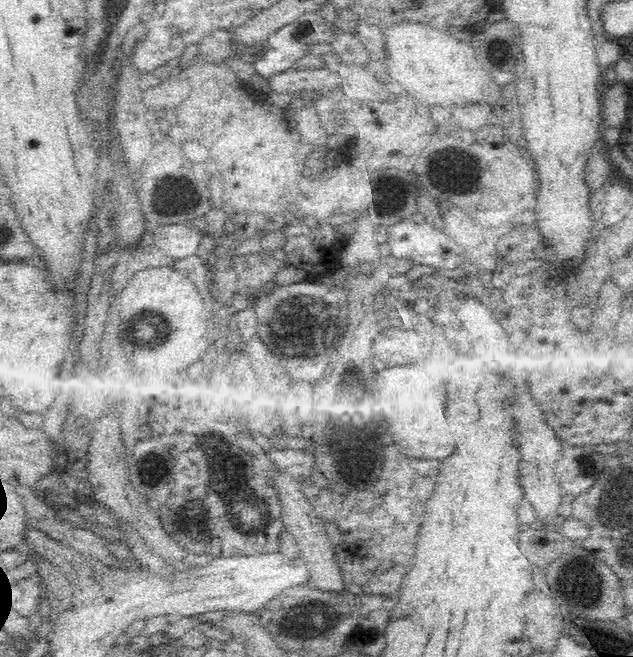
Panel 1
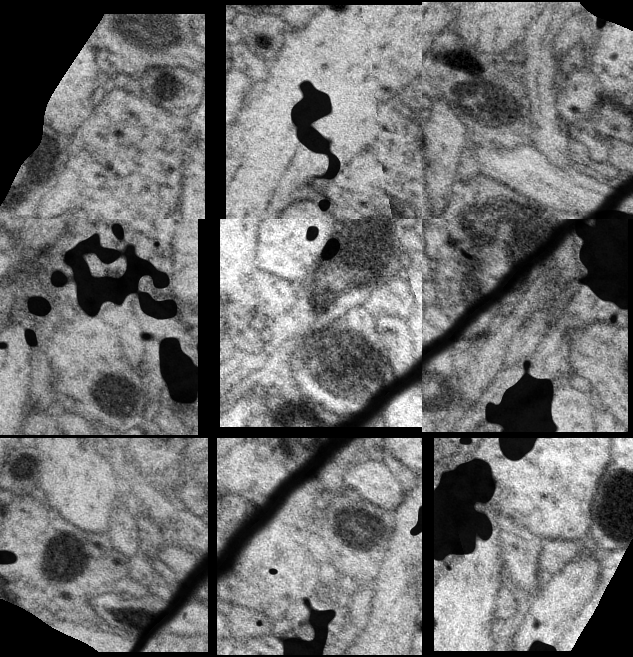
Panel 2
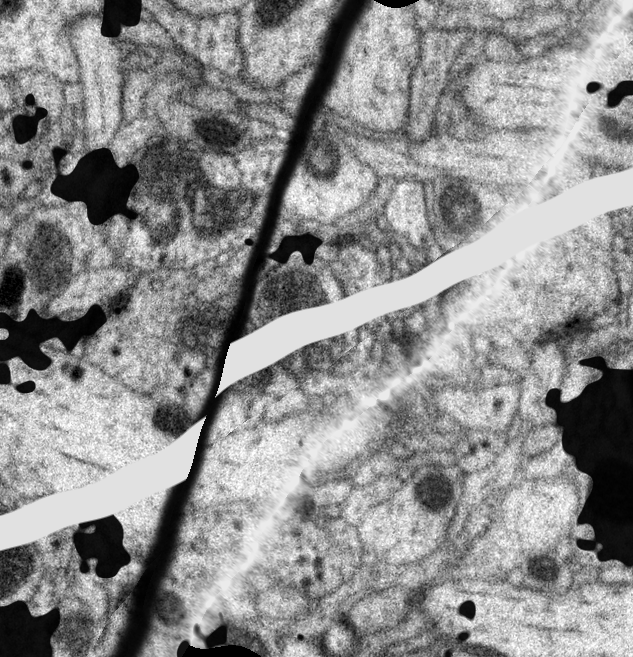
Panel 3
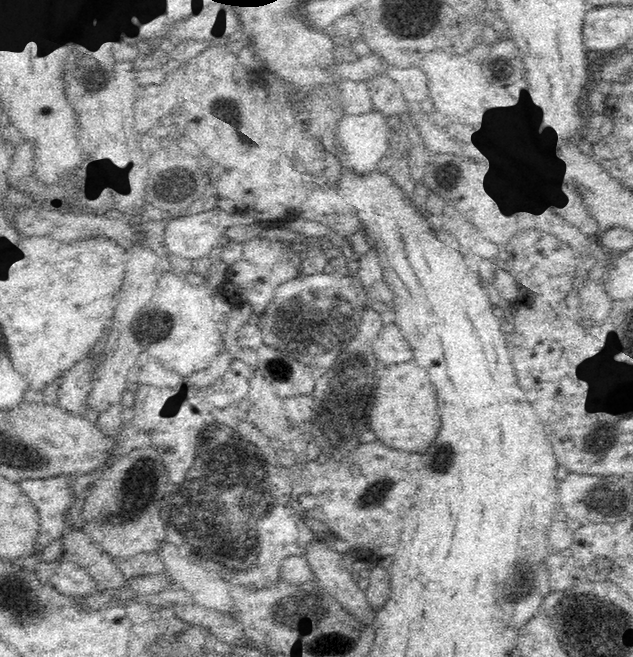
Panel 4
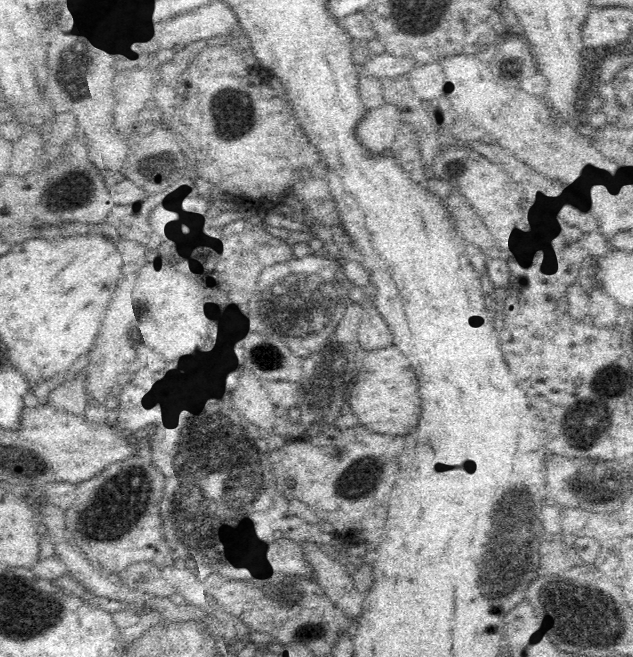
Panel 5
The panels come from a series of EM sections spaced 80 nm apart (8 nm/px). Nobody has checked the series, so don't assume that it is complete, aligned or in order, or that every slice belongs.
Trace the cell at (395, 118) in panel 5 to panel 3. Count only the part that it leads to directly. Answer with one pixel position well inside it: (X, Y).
(491, 410)

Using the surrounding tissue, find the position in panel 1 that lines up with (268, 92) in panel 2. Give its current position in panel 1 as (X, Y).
(512, 500)

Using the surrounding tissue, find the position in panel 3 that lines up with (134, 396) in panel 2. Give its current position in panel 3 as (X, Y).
(426, 476)

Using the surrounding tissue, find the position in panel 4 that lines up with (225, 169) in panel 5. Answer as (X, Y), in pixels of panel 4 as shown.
(239, 186)

